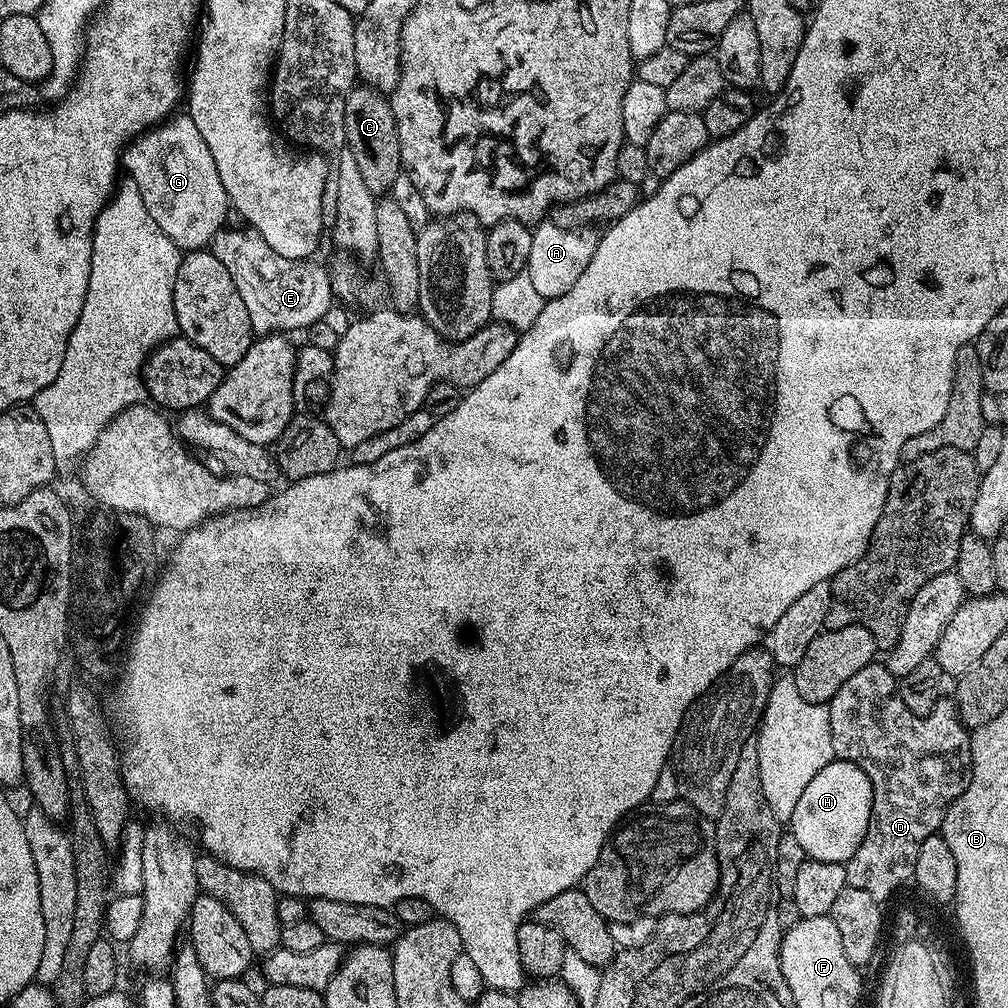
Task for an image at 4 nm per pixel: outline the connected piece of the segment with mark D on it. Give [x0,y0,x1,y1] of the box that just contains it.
[826,662,972,901]

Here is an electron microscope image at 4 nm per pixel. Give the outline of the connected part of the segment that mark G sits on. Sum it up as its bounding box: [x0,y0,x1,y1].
[122,114,230,250]

